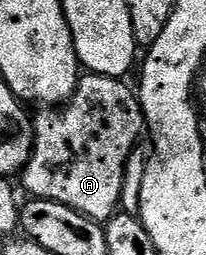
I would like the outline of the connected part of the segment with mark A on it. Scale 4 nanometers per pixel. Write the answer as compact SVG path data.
M94 74L80 75L79 84L75 88L75 93L66 104L55 106L43 106L38 109L39 113L34 113L33 116L33 131L35 133L35 146L31 149L31 156L27 159L27 165L21 170L23 176L23 184L27 187L27 196L37 200L52 200L58 204L69 206L73 210L77 210L81 214L85 214L90 220L98 220L106 222L120 211L121 204L119 199L123 196L123 175L127 172L127 163L131 160L131 151L135 148L135 143L139 140L139 135L144 135L145 121L143 118L143 104L140 102L136 89L131 88L120 77L117 76L97 76Z

